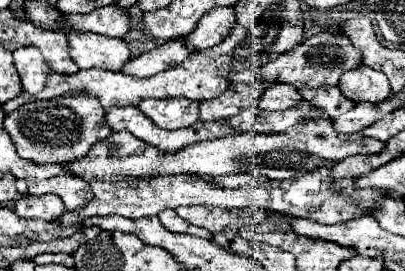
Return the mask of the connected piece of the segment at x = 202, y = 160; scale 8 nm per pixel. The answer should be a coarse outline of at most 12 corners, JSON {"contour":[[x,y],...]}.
{"contour":[[331,124],[229,134],[173,154],[111,132],[71,176],[285,180],[383,142]]}

